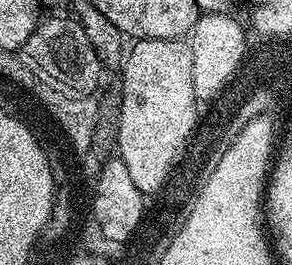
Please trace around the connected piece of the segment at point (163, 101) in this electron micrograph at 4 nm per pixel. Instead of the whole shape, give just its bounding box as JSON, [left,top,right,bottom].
[118,39,193,190]

